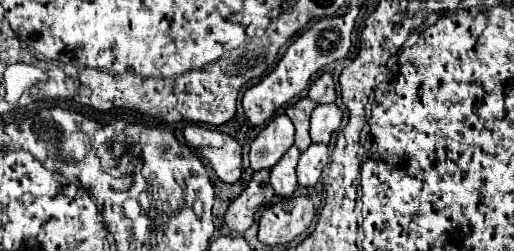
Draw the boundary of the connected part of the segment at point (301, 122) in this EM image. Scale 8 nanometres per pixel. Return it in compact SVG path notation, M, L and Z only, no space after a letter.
M302 98L286 108L286 116L296 126L296 146L300 152L306 150L306 146L310 146L310 142L312 142L308 136L308 124L310 124L310 114L314 108L316 108L316 104L308 98Z

